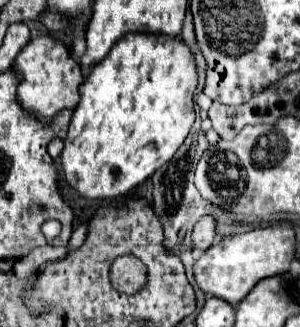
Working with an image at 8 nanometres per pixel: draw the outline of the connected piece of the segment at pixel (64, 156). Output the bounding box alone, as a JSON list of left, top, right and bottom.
[60,34,196,200]

